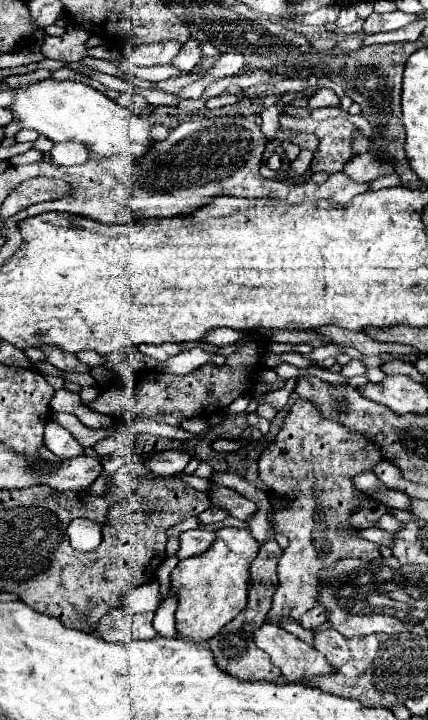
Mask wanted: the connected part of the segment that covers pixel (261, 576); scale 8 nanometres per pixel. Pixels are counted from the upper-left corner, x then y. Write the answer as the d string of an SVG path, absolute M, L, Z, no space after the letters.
M277 540L275 542L265 542L259 546L261 554L257 554L257 558L251 564L251 588L249 588L249 602L247 608L241 610L241 614L237 618L233 618L227 626L223 626L223 630L219 630L219 634L215 638L211 638L209 642L209 650L215 656L215 662L219 664L219 668L239 680L277 680L281 678L281 672L277 666L271 664L271 660L267 658L267 654L263 650L259 650L255 646L253 640L253 632L265 624L265 616L271 608L271 598L277 586L277 560L283 554L283 550L279 548Z

